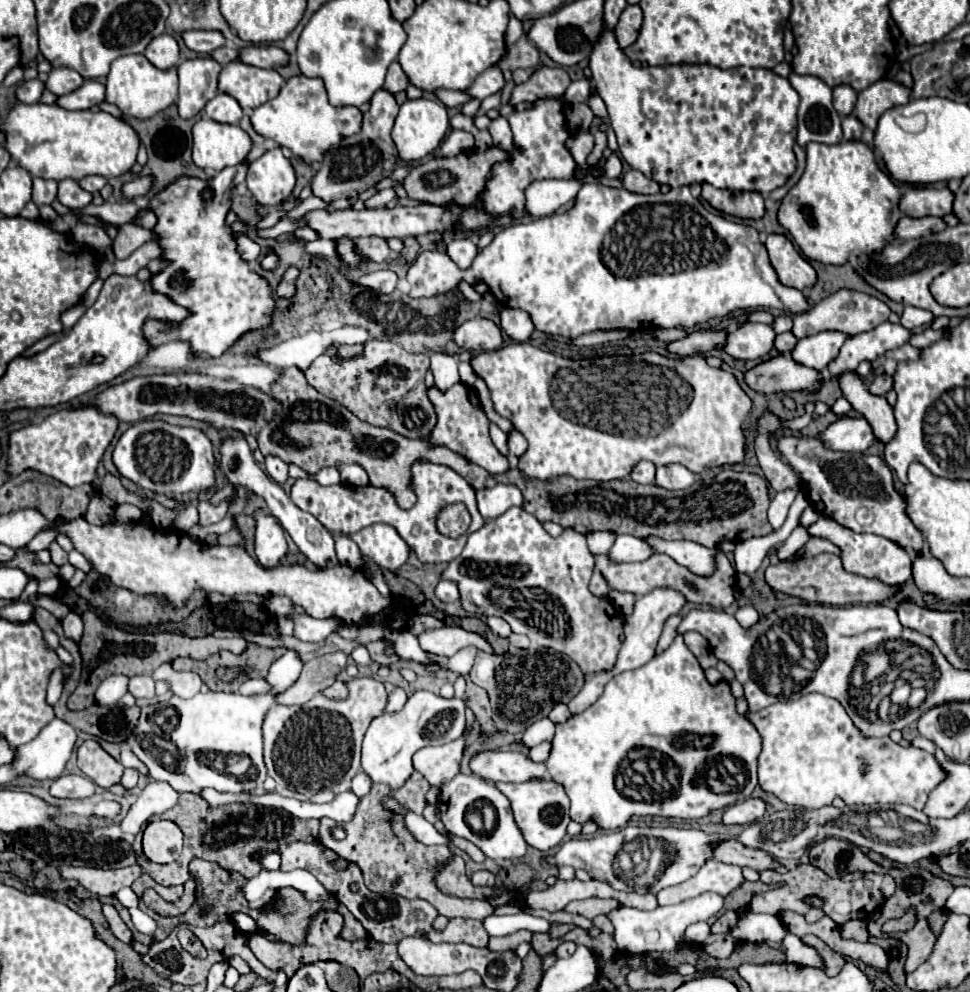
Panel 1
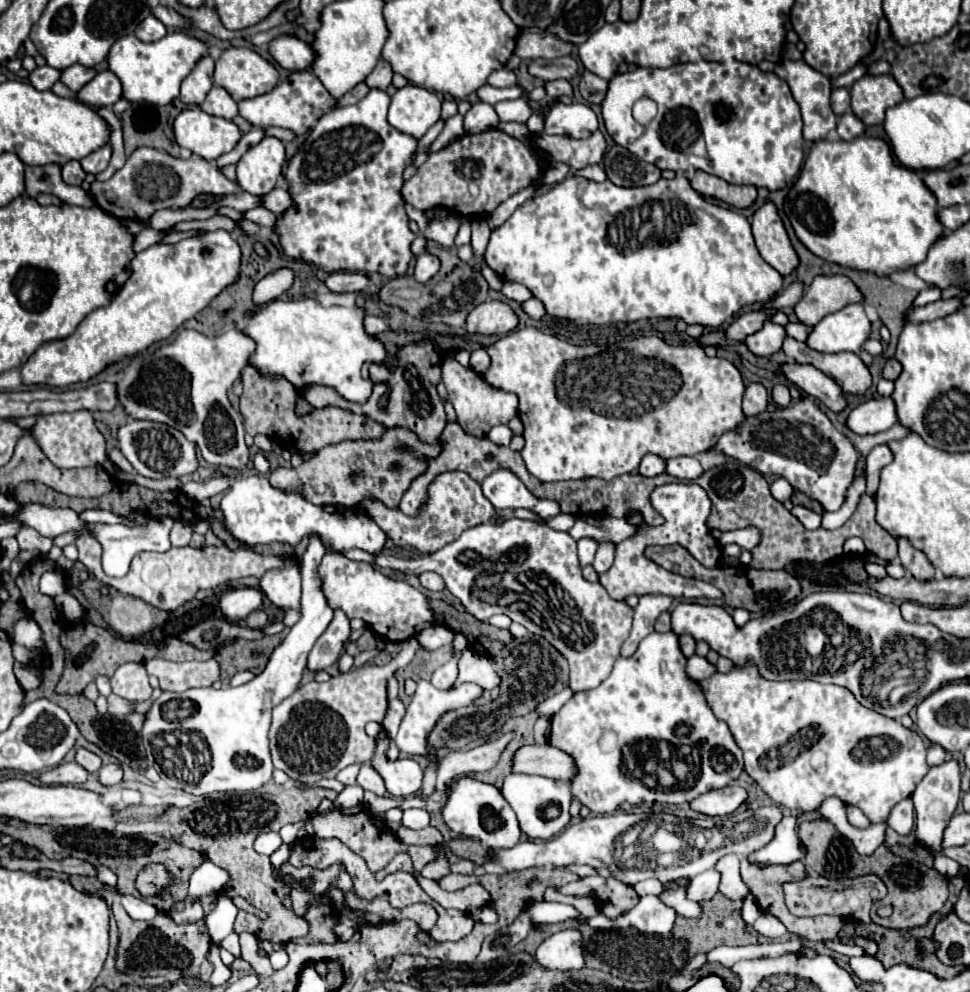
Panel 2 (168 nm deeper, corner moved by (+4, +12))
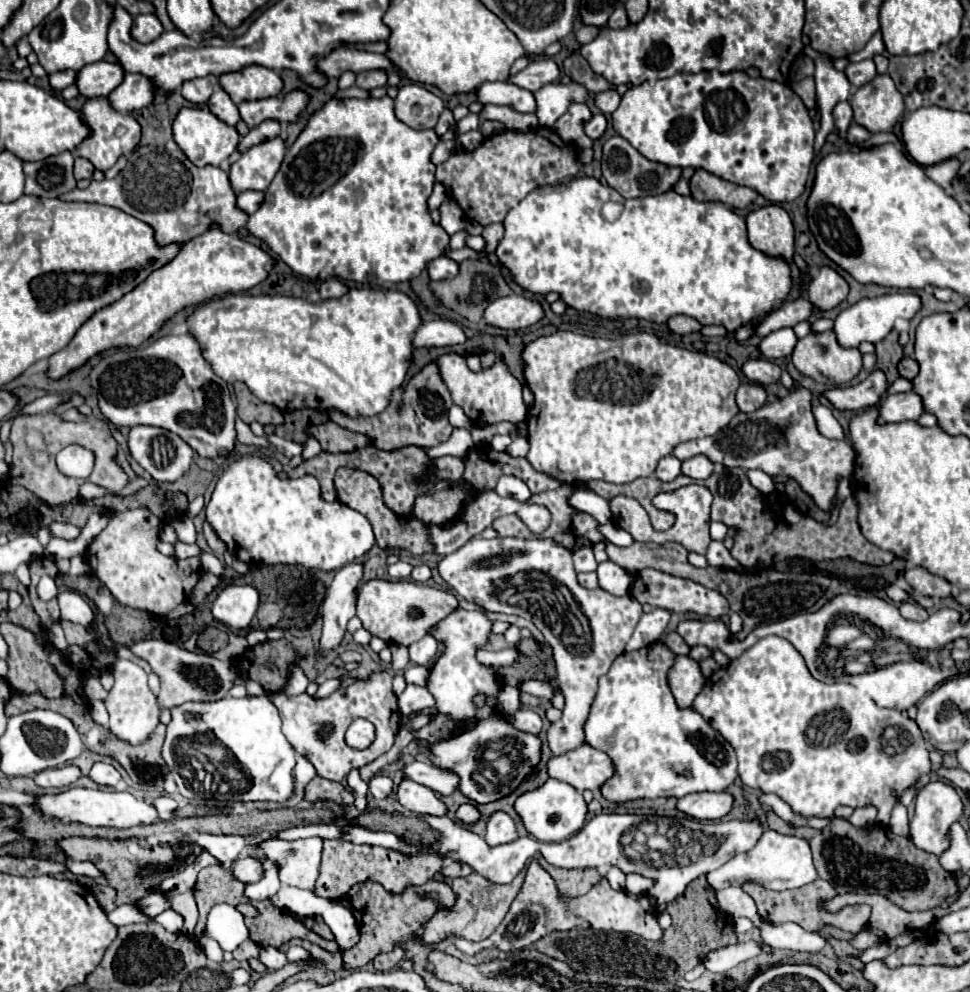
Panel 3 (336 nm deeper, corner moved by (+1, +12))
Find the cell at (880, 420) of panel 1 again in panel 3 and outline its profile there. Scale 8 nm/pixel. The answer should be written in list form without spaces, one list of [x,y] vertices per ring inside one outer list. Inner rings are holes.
[[[833,332],[807,334],[793,350],[795,368],[819,382],[819,372],[837,386],[851,382],[861,372],[861,352],[857,348],[839,348]]]

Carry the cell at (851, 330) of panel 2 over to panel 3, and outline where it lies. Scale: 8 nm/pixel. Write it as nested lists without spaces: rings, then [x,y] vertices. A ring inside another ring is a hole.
[[[895,292],[895,294],[887,294],[887,296],[877,296],[877,298],[863,298],[857,304],[847,306],[845,310],[839,312],[839,316],[835,318],[833,332],[837,336],[839,346],[843,346],[843,348],[857,348],[863,340],[877,344],[891,332],[893,322],[897,318],[911,320],[919,308],[921,308],[921,300],[915,292]]]

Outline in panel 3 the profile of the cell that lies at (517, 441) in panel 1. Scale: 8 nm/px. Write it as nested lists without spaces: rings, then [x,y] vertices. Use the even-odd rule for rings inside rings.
[[[525,436],[513,438],[513,442],[511,442],[511,446],[507,448],[507,452],[509,452],[511,456],[527,456],[527,452],[529,452],[529,442],[527,442],[527,438],[525,438]]]

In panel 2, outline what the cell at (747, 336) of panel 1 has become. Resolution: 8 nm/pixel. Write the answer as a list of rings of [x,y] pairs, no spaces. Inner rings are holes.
[[[766,322],[762,330],[748,336],[744,344],[756,354],[756,356],[772,356],[782,348],[782,340],[786,338],[786,330],[774,322]]]

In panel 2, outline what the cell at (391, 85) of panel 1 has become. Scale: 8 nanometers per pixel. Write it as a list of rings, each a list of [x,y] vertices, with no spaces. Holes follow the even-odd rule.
[[[378,60],[376,68],[370,72],[370,76],[366,78],[366,84],[370,88],[378,88],[378,90],[386,90],[392,82],[392,68],[388,62],[384,60]]]

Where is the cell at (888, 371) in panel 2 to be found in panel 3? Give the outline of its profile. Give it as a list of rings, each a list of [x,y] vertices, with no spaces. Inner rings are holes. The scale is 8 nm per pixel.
[[[903,358],[903,360],[899,362],[897,370],[899,370],[899,374],[901,374],[903,378],[907,378],[907,380],[913,380],[913,376],[917,376],[917,372],[919,372],[917,362],[915,362],[913,358]]]

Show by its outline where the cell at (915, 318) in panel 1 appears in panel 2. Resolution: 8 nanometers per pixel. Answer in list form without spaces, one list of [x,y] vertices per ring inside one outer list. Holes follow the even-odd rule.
[[[928,286],[928,288],[924,288],[924,290],[918,294],[918,298],[914,300],[914,306],[926,306],[926,304],[938,300],[940,296],[942,296],[942,290],[940,290],[940,288]]]

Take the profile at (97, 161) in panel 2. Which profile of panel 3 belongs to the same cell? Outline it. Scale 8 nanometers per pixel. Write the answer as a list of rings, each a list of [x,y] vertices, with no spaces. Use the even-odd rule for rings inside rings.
[[[93,98],[93,100],[87,100],[83,110],[81,110],[81,116],[85,120],[85,124],[91,128],[91,136],[79,144],[75,148],[75,156],[81,156],[81,158],[87,158],[97,170],[105,172],[109,170],[119,156],[123,154],[129,154],[137,144],[139,144],[139,136],[141,136],[141,128],[139,124],[135,122],[133,116],[129,114],[119,114],[117,110],[113,110],[109,104],[107,104],[107,98]]]

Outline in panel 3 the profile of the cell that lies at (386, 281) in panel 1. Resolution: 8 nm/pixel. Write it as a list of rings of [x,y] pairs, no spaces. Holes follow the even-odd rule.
[[[337,278],[325,280],[325,282],[321,284],[321,288],[319,288],[319,294],[321,294],[323,300],[329,300],[329,298],[341,298],[341,296],[345,296],[347,292],[349,292],[349,286],[347,286],[345,282],[337,280]]]

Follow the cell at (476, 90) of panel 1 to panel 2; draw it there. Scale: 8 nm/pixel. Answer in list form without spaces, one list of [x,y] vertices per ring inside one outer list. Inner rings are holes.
[[[502,68],[502,70],[496,70],[492,72],[492,76],[488,78],[488,84],[494,86],[494,88],[510,88],[516,84],[516,74],[508,68]]]

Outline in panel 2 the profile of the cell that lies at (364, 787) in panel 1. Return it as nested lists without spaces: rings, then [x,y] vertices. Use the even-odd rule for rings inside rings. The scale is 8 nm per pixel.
[[[370,764],[362,766],[362,770],[360,770],[356,782],[358,782],[364,790],[374,792],[376,796],[384,796],[384,794],[386,794],[386,788],[384,788],[384,780],[382,780],[382,776],[380,776]]]

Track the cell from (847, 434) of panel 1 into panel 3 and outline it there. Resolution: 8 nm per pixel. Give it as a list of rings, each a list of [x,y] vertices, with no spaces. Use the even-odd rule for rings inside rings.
[[[915,392],[883,396],[879,404],[879,424],[897,424],[907,420],[917,420],[921,416],[921,398]]]

